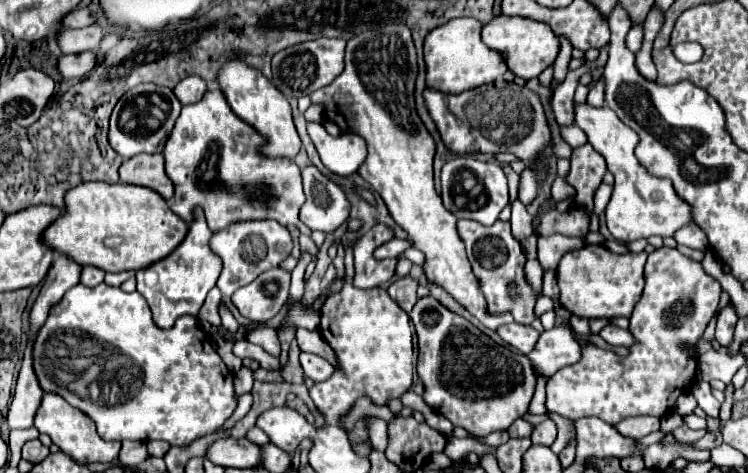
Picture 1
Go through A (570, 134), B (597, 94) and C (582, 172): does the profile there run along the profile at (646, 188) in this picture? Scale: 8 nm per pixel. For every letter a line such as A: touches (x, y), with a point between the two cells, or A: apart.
A: touches (582, 131)
B: touches (595, 106)
C: touches (599, 154)

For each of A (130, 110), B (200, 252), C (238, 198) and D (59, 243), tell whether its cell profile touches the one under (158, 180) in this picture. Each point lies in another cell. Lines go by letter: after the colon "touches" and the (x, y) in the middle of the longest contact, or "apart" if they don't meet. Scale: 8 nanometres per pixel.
A: touches (143, 153)
B: apart
C: touches (168, 178)
D: touches (147, 188)

